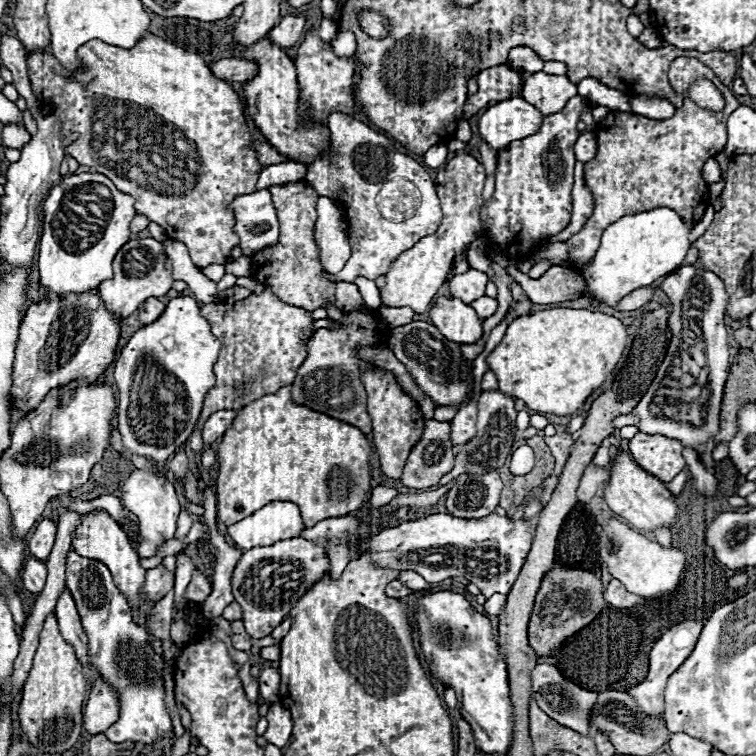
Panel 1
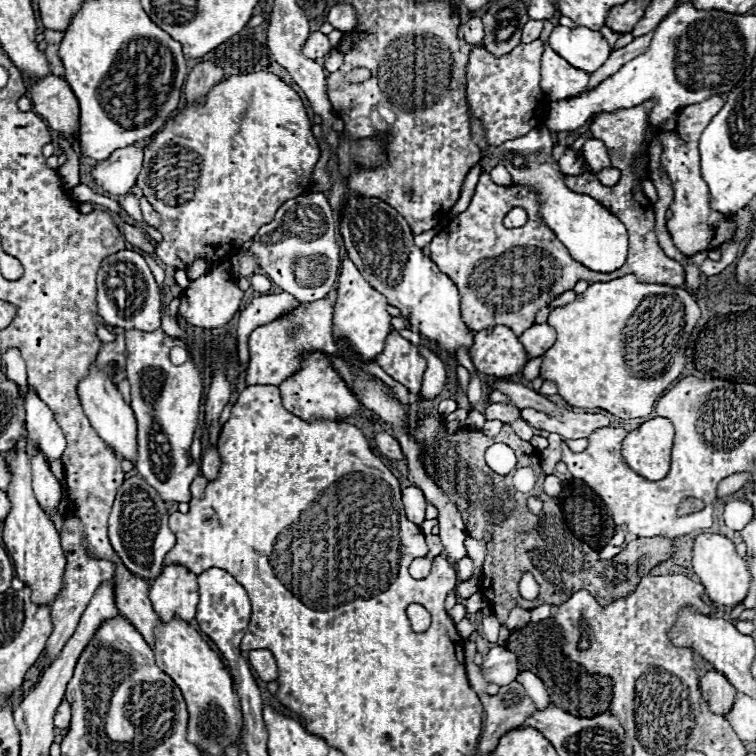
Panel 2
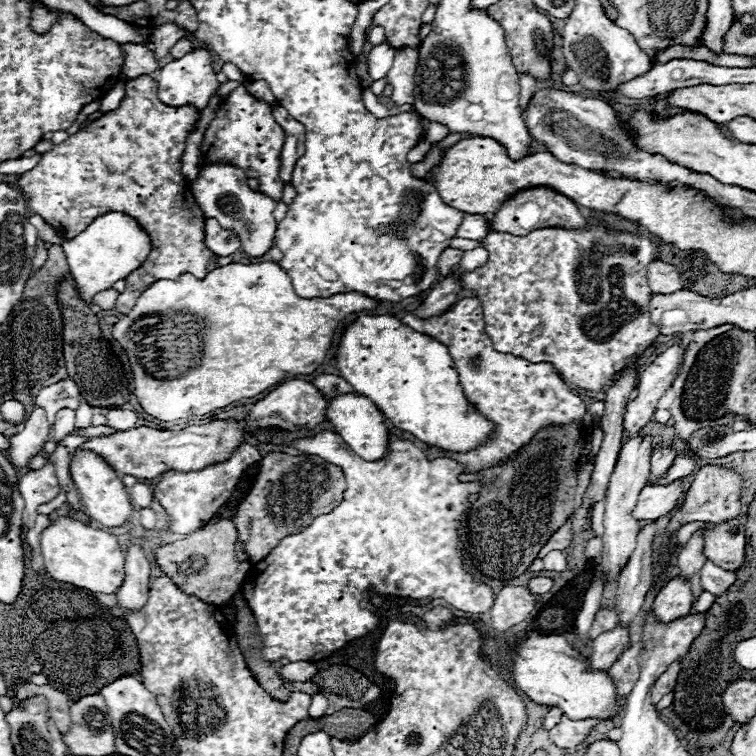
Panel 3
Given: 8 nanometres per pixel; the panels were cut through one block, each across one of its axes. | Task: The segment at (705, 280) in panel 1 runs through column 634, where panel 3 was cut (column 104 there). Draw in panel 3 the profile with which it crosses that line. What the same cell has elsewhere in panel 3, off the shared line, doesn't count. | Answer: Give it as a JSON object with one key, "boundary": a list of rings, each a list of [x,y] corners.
{"boundary":[[[110,406],[110,408],[104,408],[104,416],[106,416],[106,426],[108,428],[114,428],[114,430],[128,430],[128,428],[134,428],[136,426],[136,420],[138,420],[138,414],[132,412],[132,410],[124,410],[120,406]]]}

